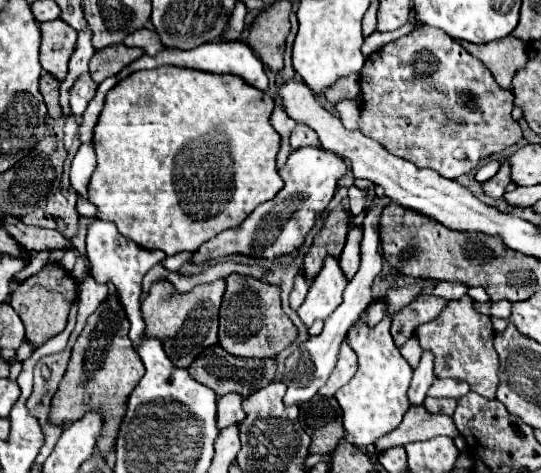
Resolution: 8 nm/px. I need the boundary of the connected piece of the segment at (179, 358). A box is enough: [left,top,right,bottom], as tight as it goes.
[142,280,226,368]

